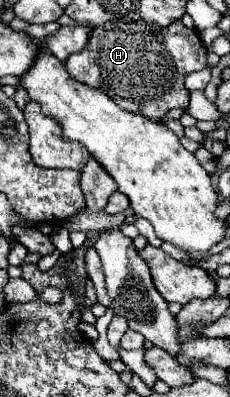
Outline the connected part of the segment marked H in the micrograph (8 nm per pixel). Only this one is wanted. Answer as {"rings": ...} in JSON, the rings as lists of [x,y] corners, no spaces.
{"rings":[[[142,20],[130,22],[130,24],[106,22],[92,28],[84,50],[78,54],[72,54],[66,60],[66,70],[74,80],[108,94],[120,108],[128,112],[144,114],[150,120],[160,120],[168,110],[188,106],[190,92],[184,86],[184,78],[190,72],[206,68],[206,54],[208,50],[204,42],[200,40],[196,28],[186,28],[180,20],[174,20],[166,28],[152,22],[142,22]]]}

